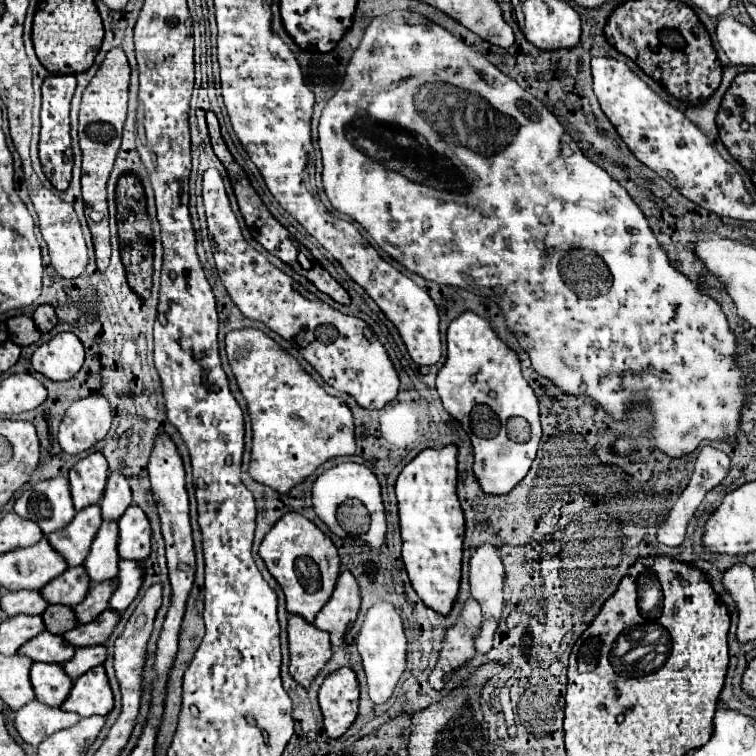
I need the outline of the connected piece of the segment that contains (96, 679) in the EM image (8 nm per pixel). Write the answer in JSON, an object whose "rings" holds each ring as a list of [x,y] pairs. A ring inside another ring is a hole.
{"rings":[[[97,666],[83,674],[71,688],[71,694],[61,704],[63,710],[77,712],[79,716],[101,714],[107,716],[113,710],[113,692],[103,666]]]}

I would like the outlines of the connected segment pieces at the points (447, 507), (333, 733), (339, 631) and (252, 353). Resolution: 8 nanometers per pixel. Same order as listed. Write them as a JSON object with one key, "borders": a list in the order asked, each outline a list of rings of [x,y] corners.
{"borders":[[[[457,448],[423,450],[399,474],[395,492],[399,502],[403,562],[411,586],[427,608],[447,616],[459,592],[465,534],[463,510],[457,498]]],[[[351,668],[329,674],[319,690],[319,704],[329,738],[339,738],[355,722],[359,710],[359,682]]],[[[343,570],[337,588],[325,608],[317,614],[315,626],[323,632],[331,634],[331,644],[339,646],[343,642],[343,636],[347,632],[347,626],[357,620],[361,608],[361,596],[359,596],[359,584],[355,576],[349,570]]],[[[255,328],[233,330],[225,342],[231,370],[251,416],[253,450],[249,476],[255,482],[287,494],[327,460],[355,454],[351,410],[341,398],[325,394],[293,356]]]]}

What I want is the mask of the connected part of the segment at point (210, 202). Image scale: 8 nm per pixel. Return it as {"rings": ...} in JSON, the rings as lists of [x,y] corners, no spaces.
{"rings":[[[209,168],[203,174],[203,202],[209,236],[217,244],[215,266],[219,278],[241,314],[263,322],[281,338],[295,342],[301,356],[321,374],[321,378],[335,390],[353,396],[359,406],[379,410],[391,402],[399,390],[399,376],[369,324],[361,318],[333,310],[245,242],[239,222],[231,210],[221,174],[215,168]]]}

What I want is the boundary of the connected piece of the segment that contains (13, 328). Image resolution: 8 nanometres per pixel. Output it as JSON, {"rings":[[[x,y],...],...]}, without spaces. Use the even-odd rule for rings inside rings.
{"rings":[[[13,316],[7,320],[9,338],[19,346],[29,346],[39,340],[41,332],[37,330],[35,322],[29,316]]]}

